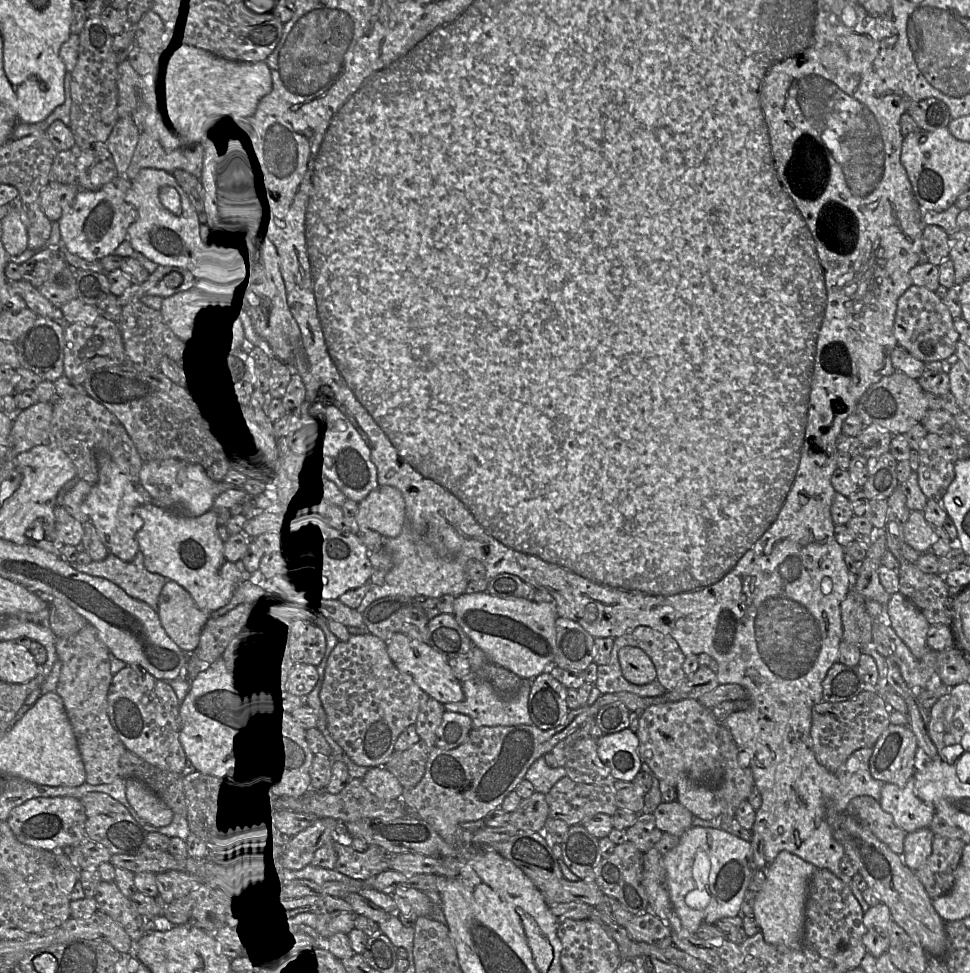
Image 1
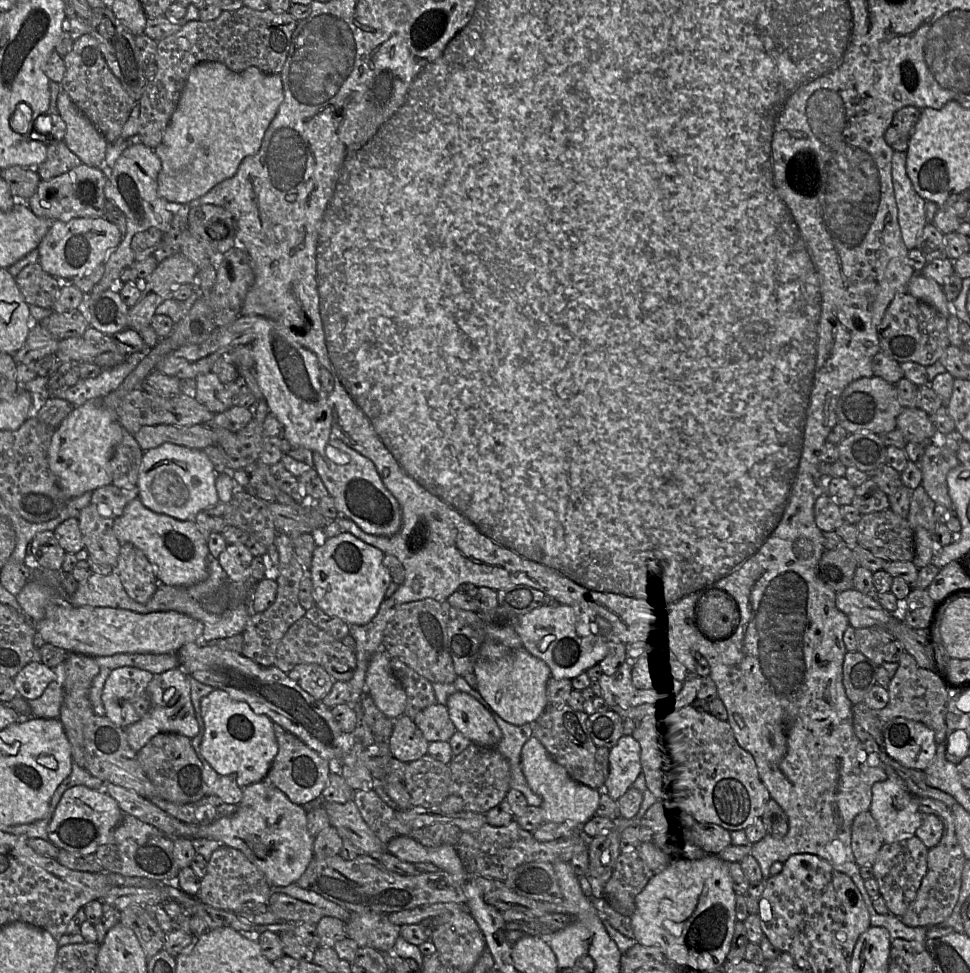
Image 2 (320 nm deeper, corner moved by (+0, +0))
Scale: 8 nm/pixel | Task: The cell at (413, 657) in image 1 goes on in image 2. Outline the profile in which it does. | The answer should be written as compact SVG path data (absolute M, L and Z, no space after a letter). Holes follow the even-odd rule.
M456 691L448 697L446 708L456 729L471 742L496 747L502 732L491 713L473 696Z

